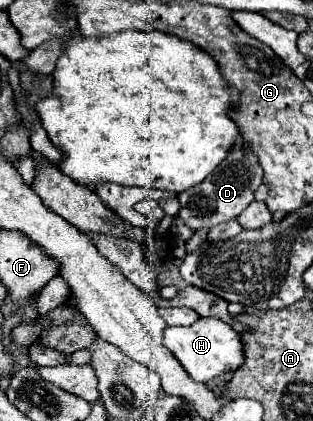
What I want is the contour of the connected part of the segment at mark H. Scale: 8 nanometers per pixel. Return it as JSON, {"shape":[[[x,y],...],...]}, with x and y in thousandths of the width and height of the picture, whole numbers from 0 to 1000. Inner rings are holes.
{"shape":[[[642,753],[604,777],[534,777],[521,786],[521,819],[559,843],[578,872],[629,905],[655,910],[706,886],[751,886],[751,876],[783,857],[776,810],[770,800],[706,758],[687,753]]]}

